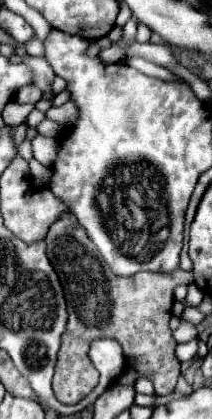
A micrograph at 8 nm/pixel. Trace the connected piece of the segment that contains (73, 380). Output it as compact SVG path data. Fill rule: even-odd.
M63 215L55 221L45 237L47 257L57 271L61 285L65 289L65 299L69 307L69 323L63 333L63 343L59 349L59 361L55 365L53 391L61 403L79 403L97 385L87 371L71 371L73 365L87 363L87 351L95 339L115 339L125 349L125 357L133 361L131 369L141 377L149 379L155 387L155 395L169 395L175 389L179 371L179 359L175 357L175 339L169 329L173 291L177 285L191 285L191 271L177 269L171 275L161 273L137 273L131 277L115 275L103 257L99 255L95 243L87 237L83 227L73 215Z

